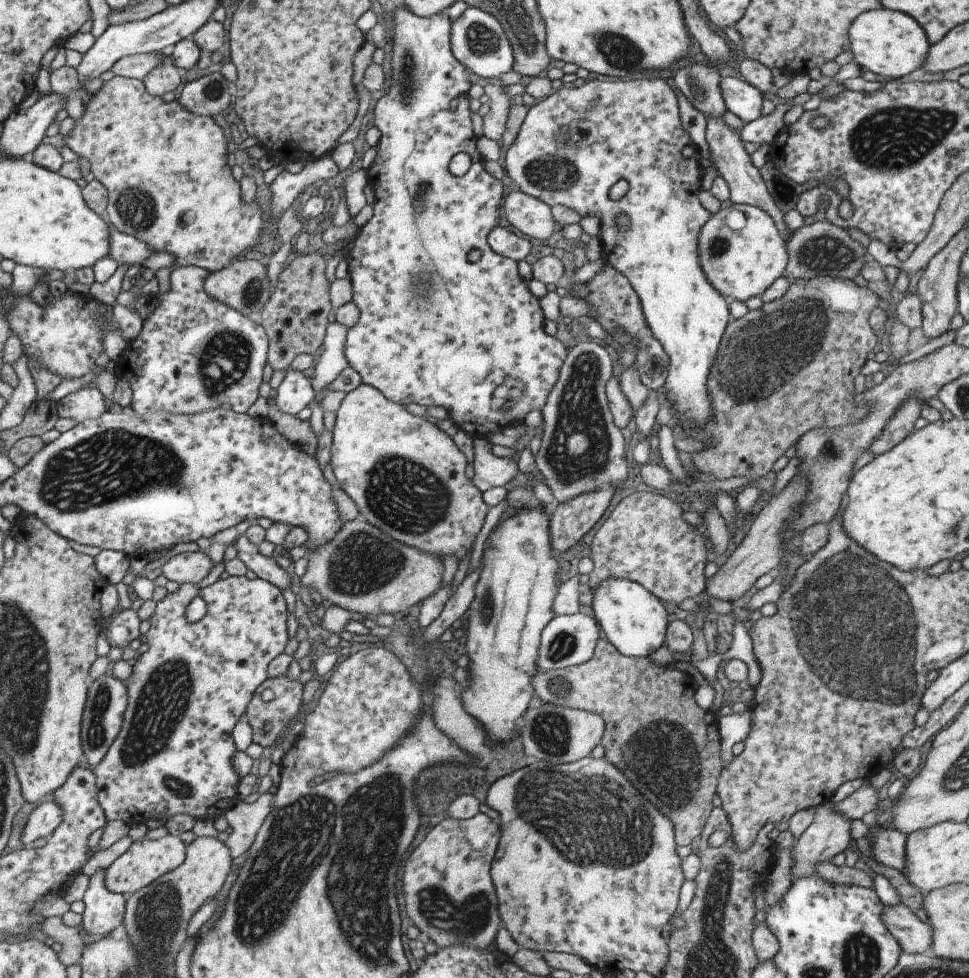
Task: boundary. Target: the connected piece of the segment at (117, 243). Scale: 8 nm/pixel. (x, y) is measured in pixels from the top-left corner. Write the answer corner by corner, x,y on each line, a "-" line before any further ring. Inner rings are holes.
107,221
107,232
109,232
108,256
118,264
141,265
141,262
153,254
151,248
147,248
143,242
139,242
133,236
122,234
115,230
113,224

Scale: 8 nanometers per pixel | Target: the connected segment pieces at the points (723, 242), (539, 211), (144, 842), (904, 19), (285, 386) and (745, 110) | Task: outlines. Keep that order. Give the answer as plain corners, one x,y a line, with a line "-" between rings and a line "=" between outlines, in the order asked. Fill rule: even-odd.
731,203
727,208
719,208
697,234
697,260
705,274
705,280
722,294
728,304
737,300
741,304
750,297
761,296
787,266
787,250
775,224
763,210
750,205
-
741,212
745,218
743,228
730,230
724,223
726,214
=
521,190
506,193
500,206
507,222
529,238
546,240
556,230
551,207
=
168,834
157,840
141,838
131,842
129,848
105,869
105,888
121,895
125,892
132,894
154,882
155,878
160,878
163,874
177,868
184,859
185,846
176,836
=
877,8
859,14
847,30
852,61
865,71
887,78
907,79
909,74
923,66
930,43
923,28
907,14
891,9
=
287,370
283,380
273,392
275,406
279,412
293,416
309,405
314,395
308,379
301,371
=
733,76
721,77
719,92
725,109
739,120
747,123
761,117
761,94
743,80

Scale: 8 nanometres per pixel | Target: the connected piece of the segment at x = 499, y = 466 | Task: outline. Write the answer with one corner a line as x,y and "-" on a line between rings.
482,438
473,440
472,484
480,492
489,488
503,487
517,474
518,456
497,458
489,451
489,443

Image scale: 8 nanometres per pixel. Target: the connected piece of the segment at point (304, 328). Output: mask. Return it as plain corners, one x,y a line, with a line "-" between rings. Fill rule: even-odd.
306,251
291,257
289,264
279,272
275,288
261,311
260,326
268,341
266,362
271,370
287,370
298,354
316,356
321,349
331,309
325,267
319,254

